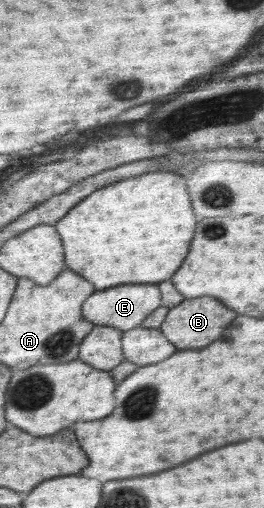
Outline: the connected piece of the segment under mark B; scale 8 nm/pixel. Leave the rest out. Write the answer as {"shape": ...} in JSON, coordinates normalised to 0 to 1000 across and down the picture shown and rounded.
{"shape":[[[807,585],[697,589],[678,600],[636,606],[633,620],[602,650],[674,689],[754,687],[784,675],[830,667],[830,659],[867,644],[867,636],[898,624],[883,608],[837,604],[837,596]]]}

